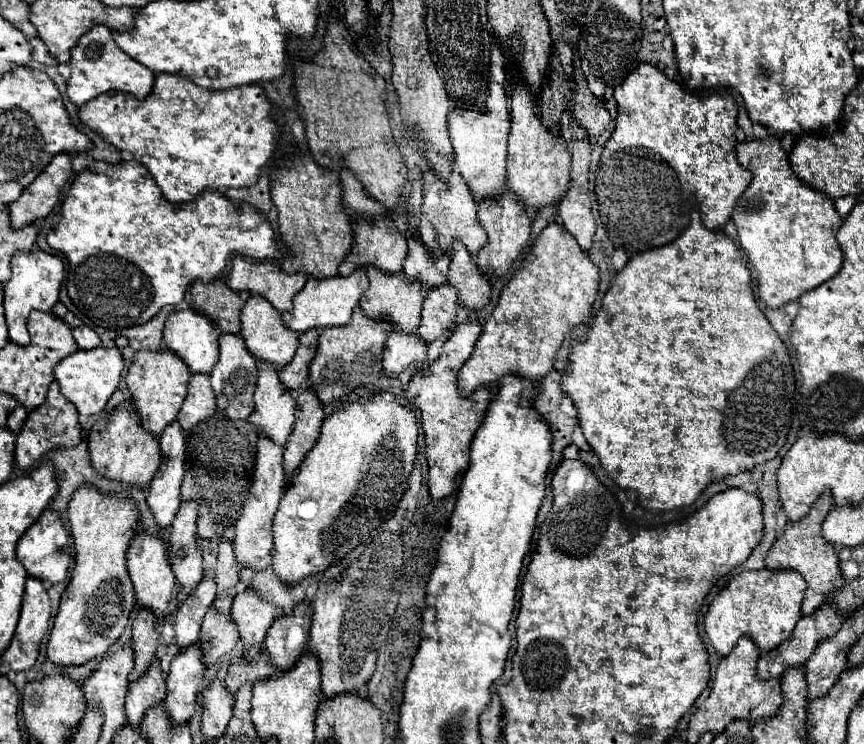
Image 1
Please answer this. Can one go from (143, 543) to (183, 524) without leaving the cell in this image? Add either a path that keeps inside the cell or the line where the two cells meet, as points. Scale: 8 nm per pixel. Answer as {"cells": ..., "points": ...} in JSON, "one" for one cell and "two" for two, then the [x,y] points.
{"cells":"two","points":[[166,539],[168,559],[170,560],[172,571],[176,576],[176,581],[180,588],[180,595]]}

